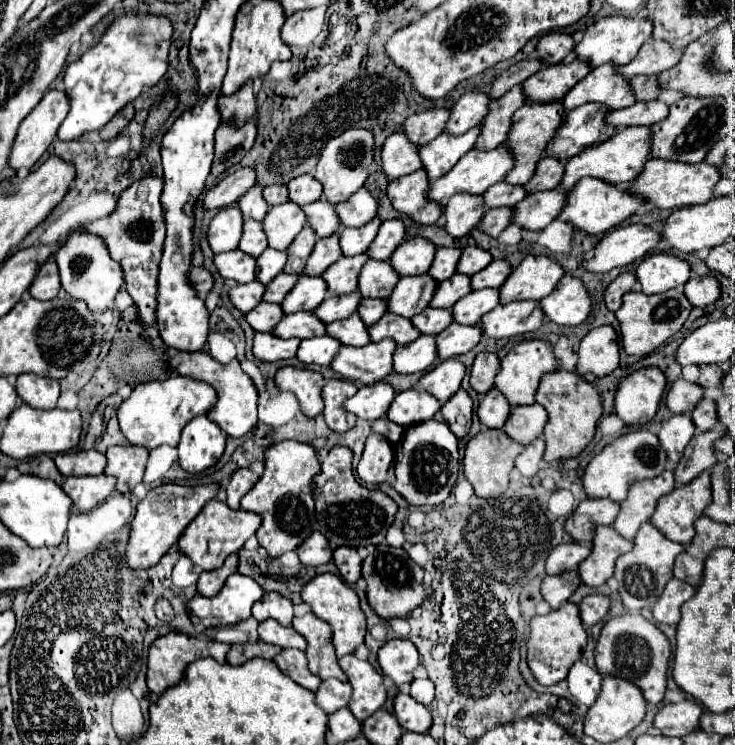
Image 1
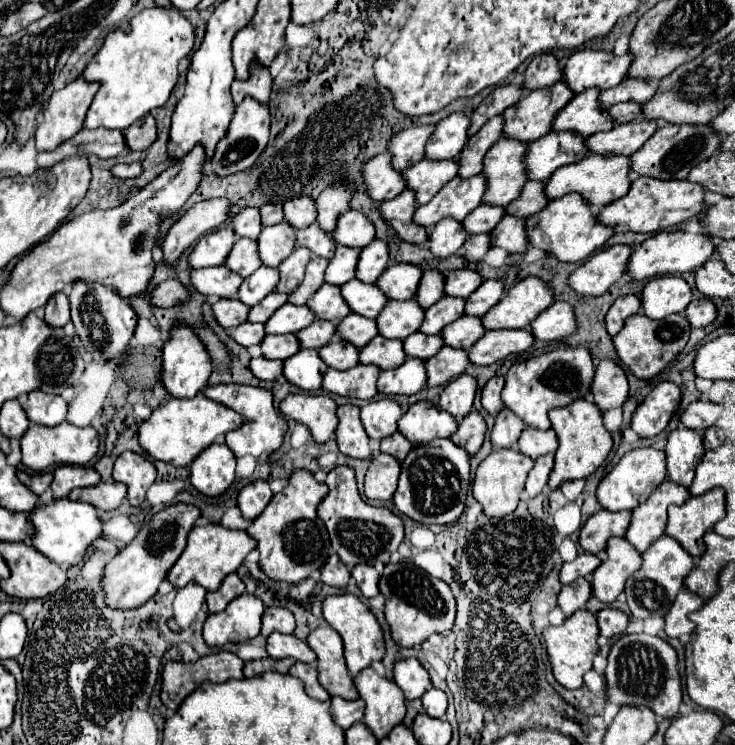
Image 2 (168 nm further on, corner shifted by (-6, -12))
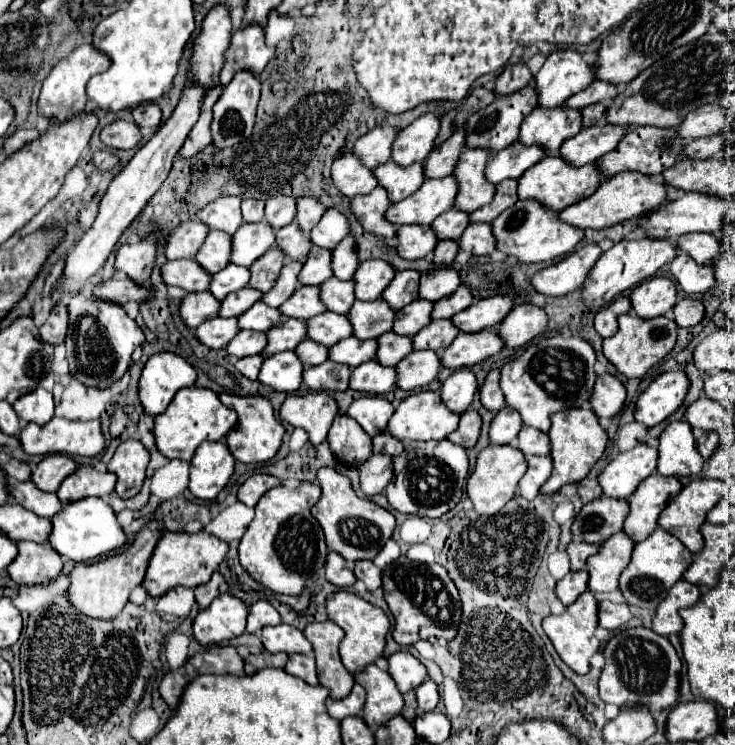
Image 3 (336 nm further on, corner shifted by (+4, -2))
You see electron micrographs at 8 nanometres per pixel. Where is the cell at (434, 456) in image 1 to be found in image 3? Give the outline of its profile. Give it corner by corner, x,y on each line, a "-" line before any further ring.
450,440
412,442
400,456
394,458
394,478
386,488
386,496
390,506
402,514
438,518
460,500
466,476
468,456
462,446
456,446

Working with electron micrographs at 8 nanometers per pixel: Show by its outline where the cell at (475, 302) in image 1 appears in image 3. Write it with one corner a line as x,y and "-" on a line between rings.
450,318
444,320
432,320
426,328
422,328
414,338
414,350
434,350
434,352
444,352
452,340
458,336
458,328

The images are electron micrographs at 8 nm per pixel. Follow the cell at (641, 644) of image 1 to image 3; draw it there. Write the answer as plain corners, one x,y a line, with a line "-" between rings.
622,628
604,648
604,668
600,674
600,698
616,706
646,706
650,712
670,708
678,702
678,674
682,662
666,636
648,628

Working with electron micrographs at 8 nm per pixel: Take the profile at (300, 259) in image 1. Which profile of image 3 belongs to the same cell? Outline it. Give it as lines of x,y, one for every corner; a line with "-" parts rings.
272,248
270,252
266,252
262,258
258,258
258,262
254,262
250,266
252,278
250,278
248,286
268,292
276,284
278,274
284,266
284,260
286,260
286,254
280,248

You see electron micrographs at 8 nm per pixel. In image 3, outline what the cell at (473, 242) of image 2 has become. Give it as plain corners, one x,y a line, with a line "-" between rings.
440,240
436,250
434,250
434,264
436,266
448,266
454,262
458,252
460,252
458,240

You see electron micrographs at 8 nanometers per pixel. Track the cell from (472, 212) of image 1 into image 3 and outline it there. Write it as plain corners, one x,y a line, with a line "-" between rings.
408,224
398,228
398,254
406,260
416,260
428,256
436,244
438,236
434,234
432,226
418,226
418,224

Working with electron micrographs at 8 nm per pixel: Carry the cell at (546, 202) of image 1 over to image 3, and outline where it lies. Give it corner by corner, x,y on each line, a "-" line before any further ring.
488,222
470,224
458,242
462,250
470,250
476,256
492,254
496,250
496,238
492,232
492,224

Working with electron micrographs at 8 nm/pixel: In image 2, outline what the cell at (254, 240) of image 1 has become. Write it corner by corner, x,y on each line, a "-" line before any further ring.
238,238
236,244
232,246
232,252
228,254
228,260
224,262
226,268
232,272
240,274
242,278
250,276
256,268
260,268
260,258
258,258
258,248
254,240
244,240

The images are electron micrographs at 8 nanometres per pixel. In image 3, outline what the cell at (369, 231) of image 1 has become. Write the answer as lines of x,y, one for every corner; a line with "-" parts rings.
312,246
308,260
298,276
300,284
322,284
326,278
332,276
332,250

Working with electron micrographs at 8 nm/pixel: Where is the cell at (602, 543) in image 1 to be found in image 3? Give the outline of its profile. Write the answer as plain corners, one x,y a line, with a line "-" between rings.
618,532
610,536
598,550
598,554
586,560
588,568
588,588
596,594
614,592
618,588
618,578
622,570
630,564
634,542
624,534

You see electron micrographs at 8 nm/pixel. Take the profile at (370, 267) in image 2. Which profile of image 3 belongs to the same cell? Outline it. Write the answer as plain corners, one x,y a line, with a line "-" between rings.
346,236
346,238
334,248
332,258
334,258
334,262
332,262
334,276
340,278
340,280
350,280
352,274
354,274
354,270
356,270
358,264
360,264
354,236

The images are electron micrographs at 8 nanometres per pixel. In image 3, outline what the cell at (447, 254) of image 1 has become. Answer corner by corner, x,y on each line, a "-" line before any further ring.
402,270
394,276
392,284
384,290
382,298
390,302
394,310
400,310
418,298
418,282
420,282
420,272

